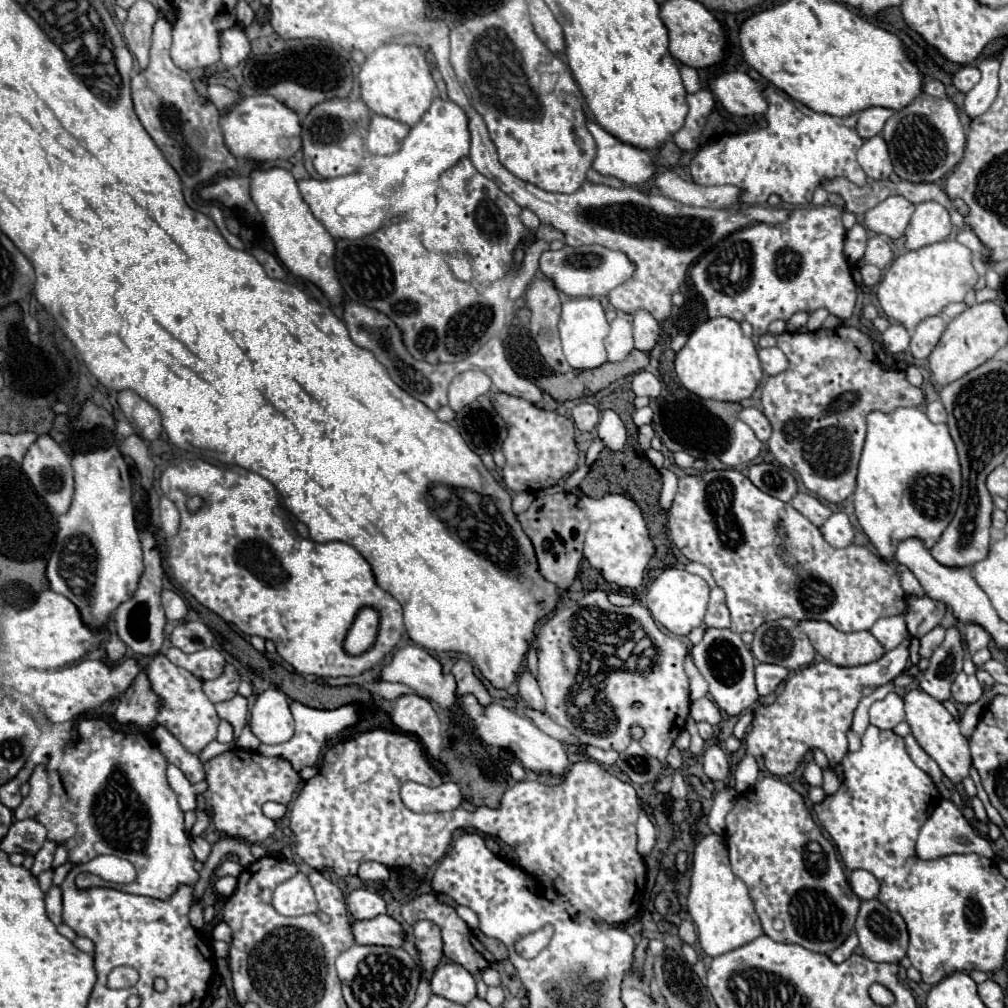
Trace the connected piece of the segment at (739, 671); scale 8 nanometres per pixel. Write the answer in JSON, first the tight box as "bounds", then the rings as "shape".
{"bounds":[691,627,759,717],"shape":[[[707,627],[701,643],[693,645],[691,655],[693,655],[695,667],[699,669],[703,679],[709,683],[709,693],[711,693],[715,705],[721,711],[725,711],[729,717],[735,717],[741,711],[751,709],[757,703],[759,695],[755,691],[755,679],[753,679],[755,657],[737,633],[733,633],[729,629]]]}

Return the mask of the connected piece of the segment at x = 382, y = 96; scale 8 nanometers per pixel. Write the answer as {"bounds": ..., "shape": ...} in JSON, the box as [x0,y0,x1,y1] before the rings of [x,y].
{"bounds":[359,45,435,125],"shape":[[[383,45],[373,51],[359,71],[361,97],[371,113],[385,115],[407,125],[415,125],[429,109],[435,97],[435,81],[431,77],[429,63],[417,45]]]}

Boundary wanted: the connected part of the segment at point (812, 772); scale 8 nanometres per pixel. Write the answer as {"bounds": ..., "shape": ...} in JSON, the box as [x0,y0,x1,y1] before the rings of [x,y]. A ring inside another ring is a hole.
{"bounds":[803,761,823,785],"shape":[[[809,761],[809,763],[805,765],[805,769],[803,769],[803,777],[805,777],[805,781],[807,781],[809,785],[821,785],[821,783],[823,783],[821,767],[819,767],[817,763],[813,763],[813,761]]]}

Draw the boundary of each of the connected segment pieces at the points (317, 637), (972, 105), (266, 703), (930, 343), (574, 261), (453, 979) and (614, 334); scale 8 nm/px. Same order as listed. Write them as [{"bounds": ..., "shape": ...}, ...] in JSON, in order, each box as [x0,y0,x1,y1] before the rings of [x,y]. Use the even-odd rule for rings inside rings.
[{"bounds":[159,459,403,677],"shape":[[[193,459],[165,469],[159,485],[163,495],[175,501],[181,513],[179,533],[169,541],[167,563],[171,565],[175,581],[201,605],[215,611],[227,623],[237,625],[247,635],[275,641],[277,653],[303,675],[357,677],[363,671],[373,669],[387,653],[393,651],[403,633],[403,609],[399,601],[377,585],[371,565],[351,545],[341,541],[315,543],[299,537],[279,507],[275,487],[261,475],[241,467],[219,467],[203,459]],[[193,495],[201,495],[205,501],[197,513],[189,513],[185,509],[185,501]],[[363,607],[377,609],[381,617],[379,635],[367,653],[351,657],[343,651],[343,639],[355,615]]]},{"bounds":[965,55,1001,119],"shape":[[[991,55],[979,63],[981,81],[965,95],[965,113],[973,119],[985,113],[997,97],[999,91],[999,67],[1001,55]]]},{"bounds":[251,687,293,745],"shape":[[[276,687],[263,691],[251,709],[251,731],[265,745],[283,743],[293,735],[293,715],[287,695]]]},{"bounds":[911,315,947,359],"shape":[[[941,315],[935,317],[927,317],[925,321],[921,321],[915,331],[911,333],[911,353],[915,359],[927,359],[929,353],[933,351],[933,347],[937,345],[941,333],[945,331],[947,323]]]},{"bounds":[541,245,633,297],"shape":[[[565,245],[559,251],[545,251],[541,255],[541,271],[545,277],[549,277],[555,287],[569,297],[601,297],[607,295],[617,285],[625,283],[629,277],[633,277],[633,261],[625,257],[621,251],[613,251],[601,245],[589,245],[589,247],[569,247]]]},{"bounds":[431,963,477,1005],"shape":[[[457,963],[439,965],[433,973],[431,989],[435,995],[441,995],[459,1005],[467,1005],[471,999],[477,997],[473,975]]]},{"bounds":[605,315,633,363],"shape":[[[619,315],[613,323],[611,323],[611,331],[605,339],[605,347],[607,347],[607,355],[609,361],[617,363],[623,361],[631,349],[633,349],[633,337],[631,337],[631,323],[627,317]]]}]

